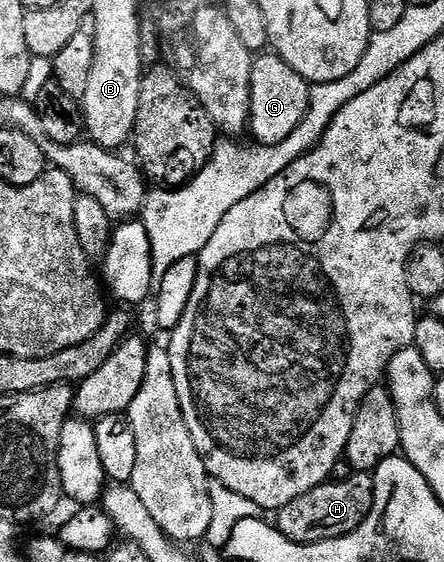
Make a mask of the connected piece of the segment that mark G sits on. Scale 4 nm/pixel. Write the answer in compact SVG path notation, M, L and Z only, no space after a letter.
M273 53L254 55L252 65L252 83L250 89L250 125L249 134L254 134L253 142L259 147L275 147L280 145L296 130L296 125L304 121L304 113L308 113L311 84L306 82L288 61L284 61Z

